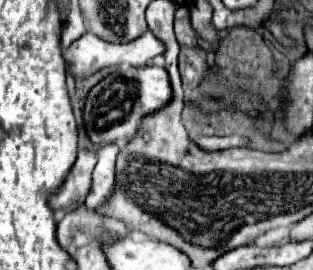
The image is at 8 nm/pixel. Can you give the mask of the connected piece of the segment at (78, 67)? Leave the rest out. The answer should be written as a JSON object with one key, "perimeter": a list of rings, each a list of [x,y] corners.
{"perimeter":[[[147,30],[145,34],[141,34],[139,38],[125,42],[125,44],[113,44],[113,42],[105,42],[103,38],[95,36],[93,32],[85,32],[75,44],[71,44],[71,48],[67,48],[67,52],[63,52],[63,58],[67,64],[71,64],[73,76],[89,76],[93,72],[97,72],[99,68],[105,66],[113,66],[113,64],[131,64],[131,66],[145,66],[149,64],[149,60],[157,54],[165,52],[165,44],[151,32]]]}

